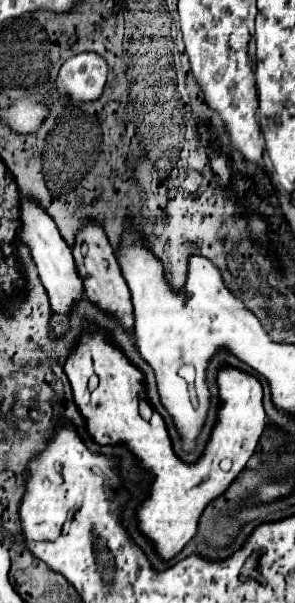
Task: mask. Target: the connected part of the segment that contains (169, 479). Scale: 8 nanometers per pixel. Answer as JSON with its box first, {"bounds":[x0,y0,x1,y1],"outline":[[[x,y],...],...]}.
{"bounds":[63,323,265,559],"outline":[[[87,323],[77,343],[71,347],[63,369],[73,387],[75,403],[81,415],[87,419],[91,437],[101,445],[127,443],[131,453],[139,457],[141,465],[155,475],[149,499],[139,507],[137,519],[139,529],[155,543],[159,555],[163,559],[171,559],[195,535],[205,507],[227,491],[253,455],[265,427],[261,381],[255,375],[231,365],[223,365],[217,371],[221,399],[218,423],[213,427],[201,457],[193,463],[185,463],[173,451],[162,416],[154,412],[150,420],[145,420],[139,415],[139,399],[145,397],[141,369],[127,359],[105,329],[97,327],[95,323]]]}

